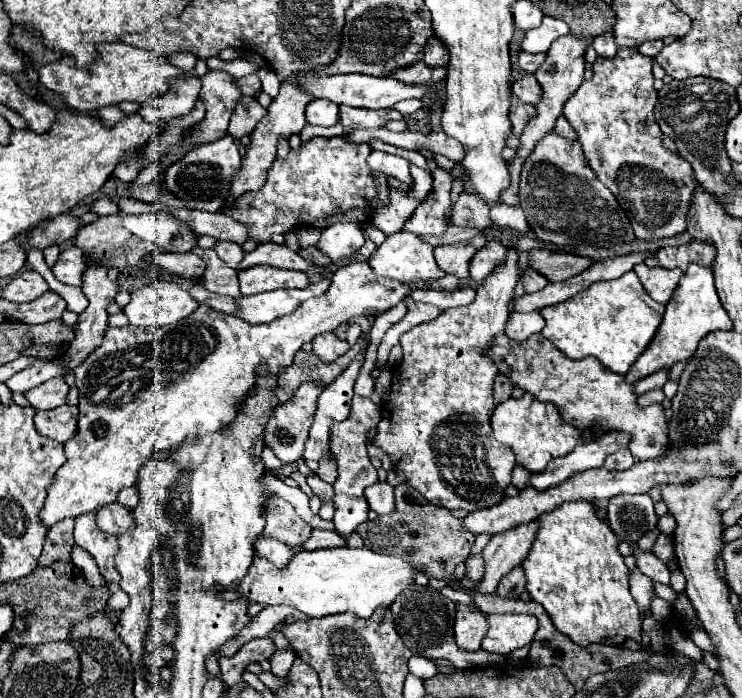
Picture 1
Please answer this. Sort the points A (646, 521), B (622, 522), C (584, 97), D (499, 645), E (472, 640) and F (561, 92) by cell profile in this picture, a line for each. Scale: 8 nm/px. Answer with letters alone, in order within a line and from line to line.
A B
C
D
E
F

